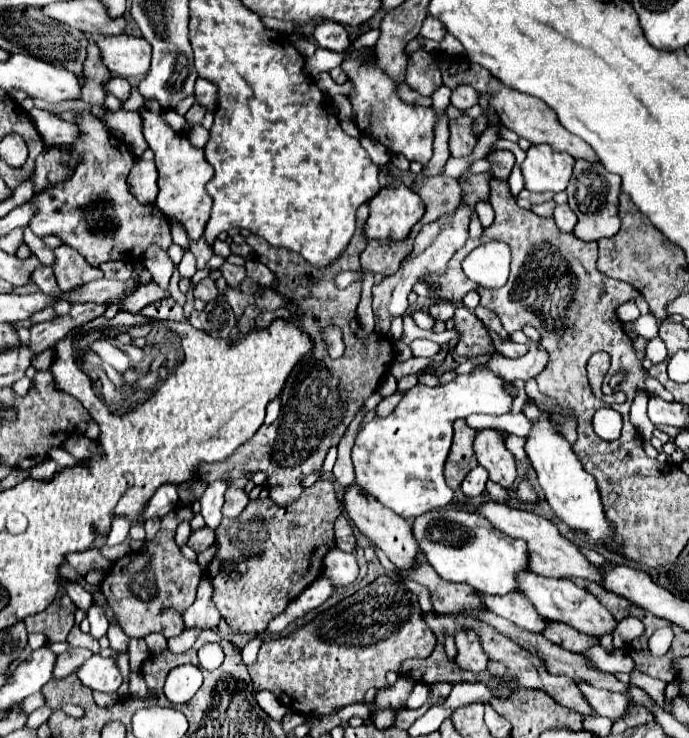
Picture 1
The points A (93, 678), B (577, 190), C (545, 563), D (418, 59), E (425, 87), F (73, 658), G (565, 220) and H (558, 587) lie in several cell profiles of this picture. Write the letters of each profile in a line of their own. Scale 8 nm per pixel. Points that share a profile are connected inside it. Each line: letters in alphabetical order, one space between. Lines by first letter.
A
B
C
D E
F
G
H

